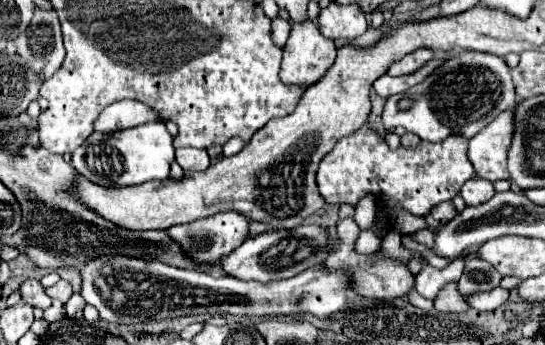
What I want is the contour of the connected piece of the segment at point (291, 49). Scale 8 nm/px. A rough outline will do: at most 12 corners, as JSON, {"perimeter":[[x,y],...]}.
{"perimeter":[[313,21],[295,23],[279,79],[307,89],[335,63],[337,45]]}

